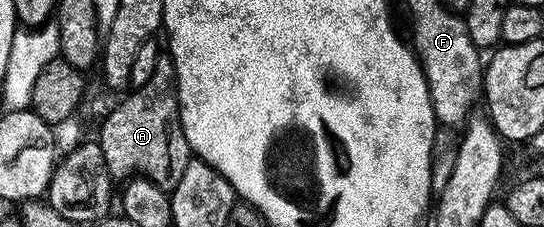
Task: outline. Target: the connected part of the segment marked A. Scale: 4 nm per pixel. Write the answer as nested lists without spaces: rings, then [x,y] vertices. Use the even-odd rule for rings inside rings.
[[[161,57],[150,82],[135,88],[124,98],[106,115],[98,136],[102,157],[106,157],[113,180],[143,177],[170,193],[178,181],[182,181],[182,173],[186,173],[194,159],[180,116],[180,88],[176,85],[175,63],[171,58]]]

